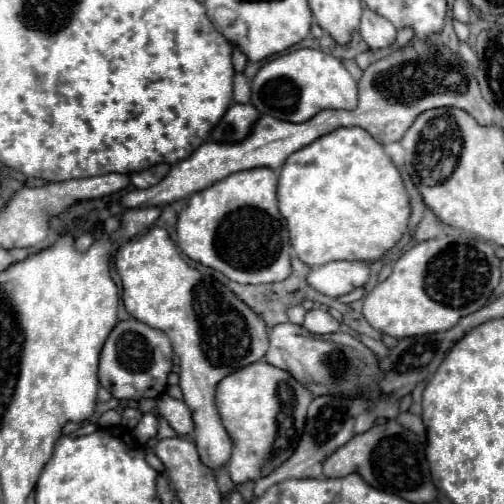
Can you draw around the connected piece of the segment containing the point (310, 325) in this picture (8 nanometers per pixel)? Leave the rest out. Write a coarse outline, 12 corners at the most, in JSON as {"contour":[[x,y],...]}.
{"contour":[[325,309],[305,313],[303,327],[315,335],[339,331]]}

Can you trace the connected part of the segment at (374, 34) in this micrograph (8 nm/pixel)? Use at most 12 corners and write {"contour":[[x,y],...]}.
{"contour":[[363,11],[359,31],[369,49],[387,47],[397,29],[379,13]]}

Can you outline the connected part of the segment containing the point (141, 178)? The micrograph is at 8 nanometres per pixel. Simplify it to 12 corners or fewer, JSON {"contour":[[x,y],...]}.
{"contour":[[167,163],[133,173],[131,183],[147,189],[159,183],[169,171]]}

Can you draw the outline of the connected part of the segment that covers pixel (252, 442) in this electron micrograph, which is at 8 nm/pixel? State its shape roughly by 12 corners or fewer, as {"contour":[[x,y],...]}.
{"contour":[[263,361],[217,385],[233,483],[293,455],[315,395]]}

